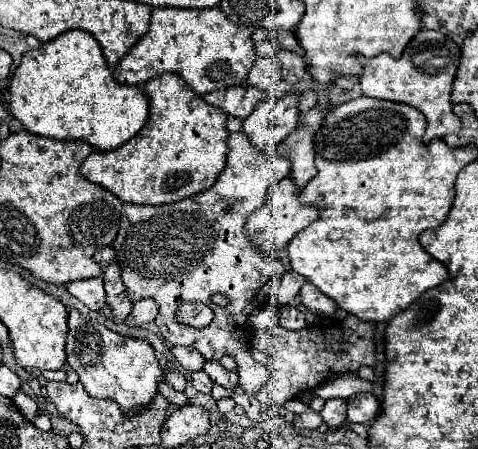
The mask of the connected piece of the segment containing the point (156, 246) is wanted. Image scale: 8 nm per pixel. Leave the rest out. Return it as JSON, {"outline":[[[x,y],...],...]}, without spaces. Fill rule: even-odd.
{"outline":[[[234,132],[228,136],[228,156],[226,166],[220,172],[216,184],[208,188],[206,192],[200,192],[196,196],[184,198],[180,202],[162,204],[162,206],[136,206],[136,204],[124,204],[122,206],[122,220],[120,230],[116,234],[116,240],[112,242],[112,248],[116,252],[116,260],[122,268],[122,282],[126,286],[128,300],[134,304],[136,300],[152,298],[158,304],[158,316],[156,326],[160,328],[160,334],[164,336],[166,344],[170,346],[192,346],[196,348],[206,360],[220,360],[222,356],[232,356],[236,360],[236,372],[240,376],[238,386],[248,396],[256,396],[256,392],[262,388],[264,382],[270,380],[268,368],[264,364],[256,364],[256,360],[250,354],[250,338],[252,338],[252,326],[248,324],[248,318],[254,310],[264,306],[272,296],[276,296],[276,290],[280,288],[280,280],[284,270],[284,264],[280,260],[272,260],[270,256],[258,254],[248,236],[244,234],[246,218],[262,206],[266,200],[268,190],[284,180],[288,176],[290,162],[286,158],[266,158],[264,150],[252,148],[248,142],[248,136],[244,132]],[[212,294],[226,294],[230,298],[230,304],[220,308],[212,304]],[[180,302],[202,302],[212,308],[214,320],[204,328],[190,328],[182,326],[174,320],[176,310]]]}

